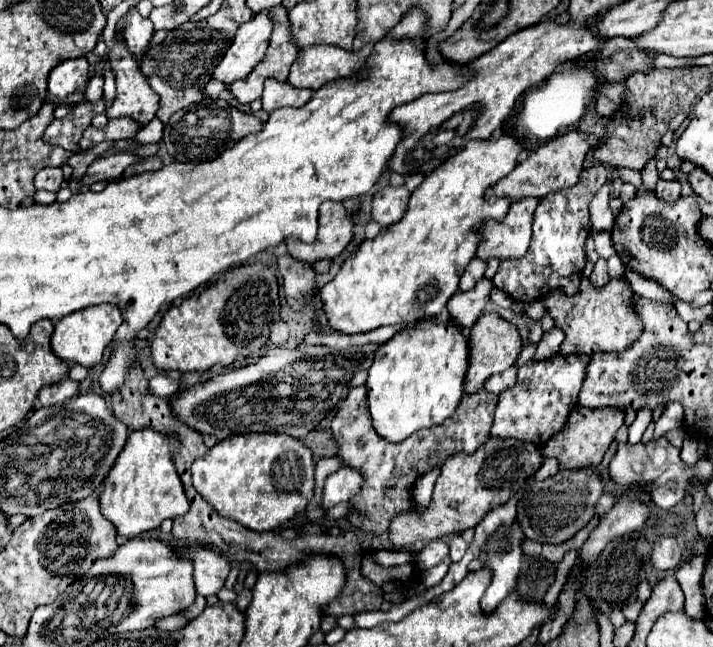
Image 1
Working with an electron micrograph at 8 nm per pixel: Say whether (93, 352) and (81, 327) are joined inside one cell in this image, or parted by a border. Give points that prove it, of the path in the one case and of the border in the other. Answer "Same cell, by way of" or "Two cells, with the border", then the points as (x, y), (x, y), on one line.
Same cell, by way of (91, 337)

